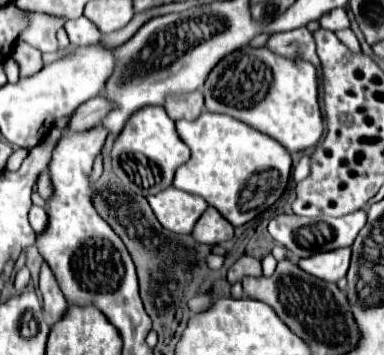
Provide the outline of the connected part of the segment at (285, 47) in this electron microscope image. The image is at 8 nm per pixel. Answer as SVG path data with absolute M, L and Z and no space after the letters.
M298 28L298 30L290 30L290 32L280 32L274 34L268 44L266 44L272 52L286 56L286 58L304 58L308 62L312 62L316 68L320 68L320 60L316 56L316 44L314 44L314 36L308 28Z

